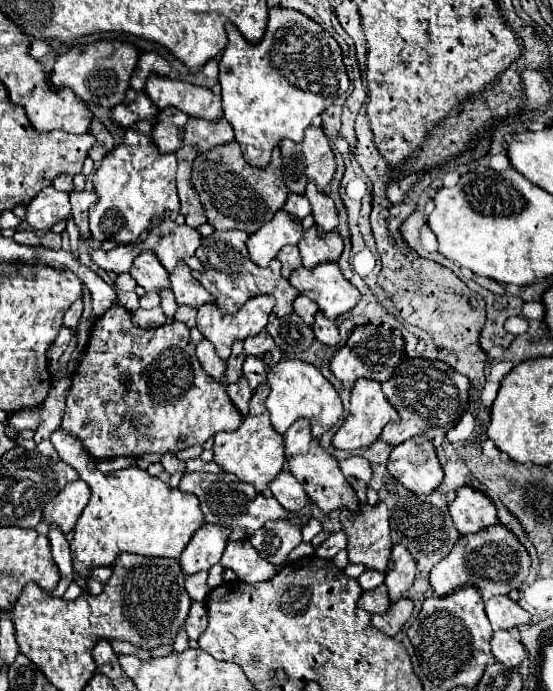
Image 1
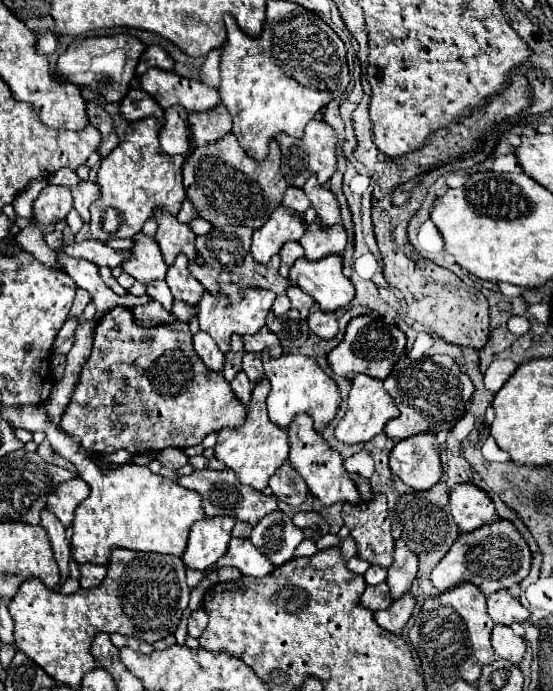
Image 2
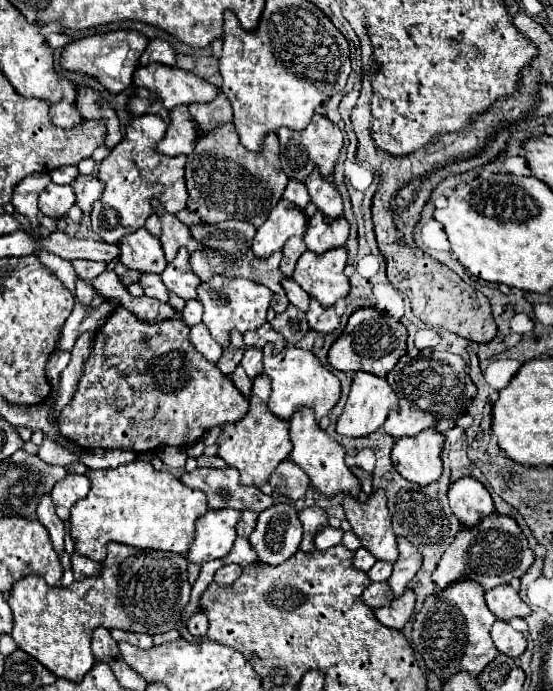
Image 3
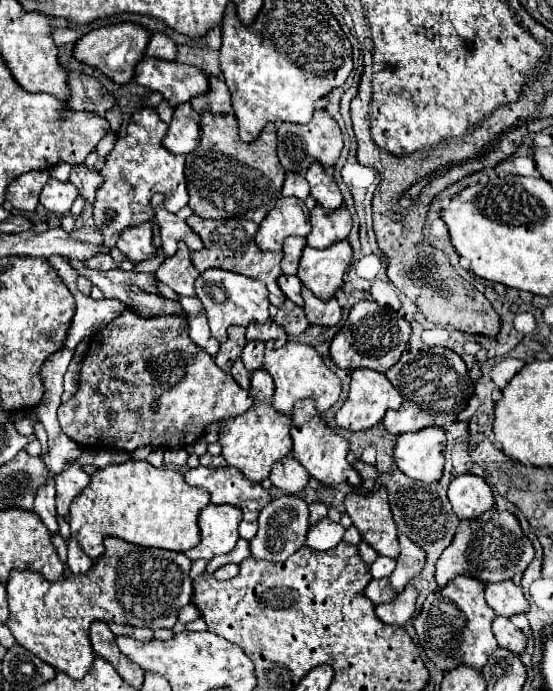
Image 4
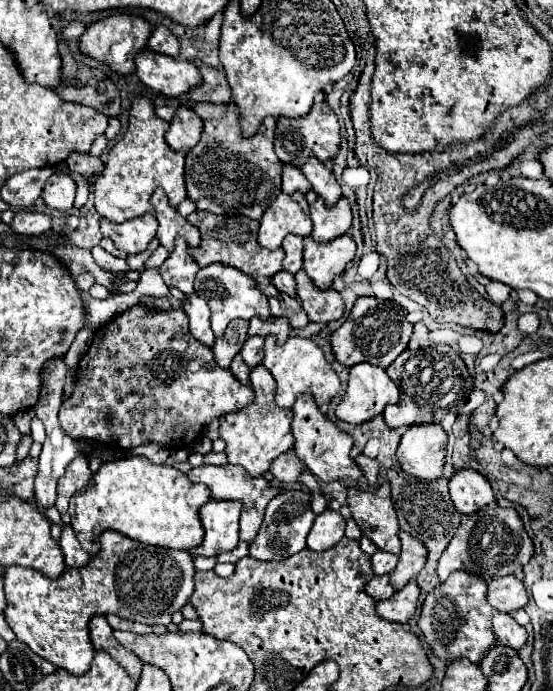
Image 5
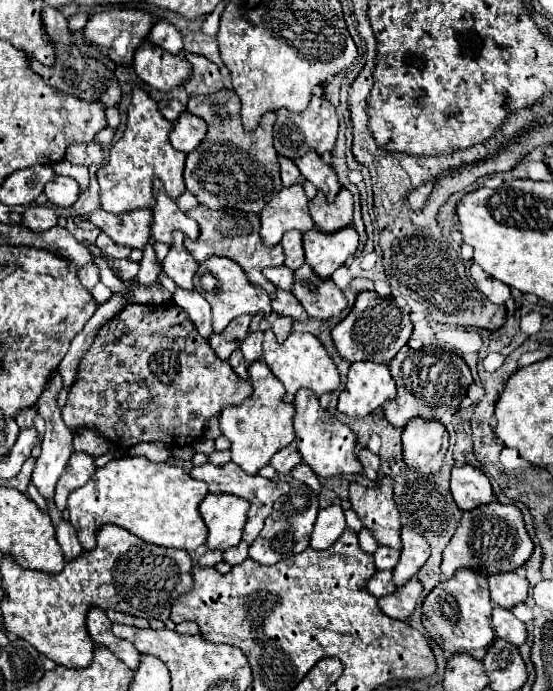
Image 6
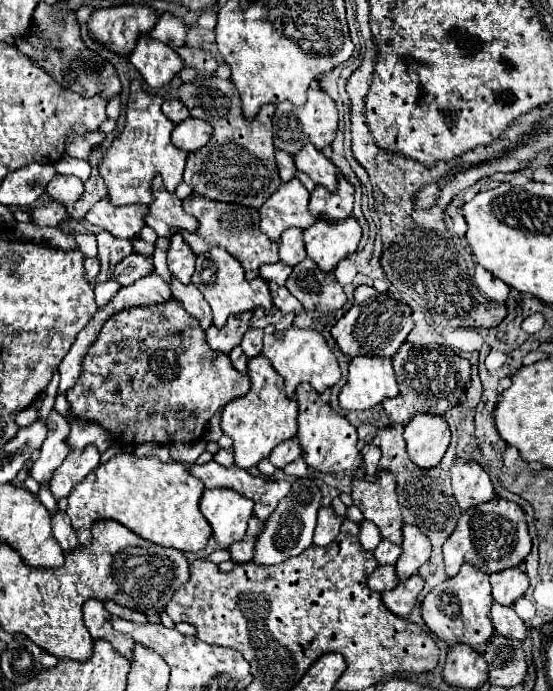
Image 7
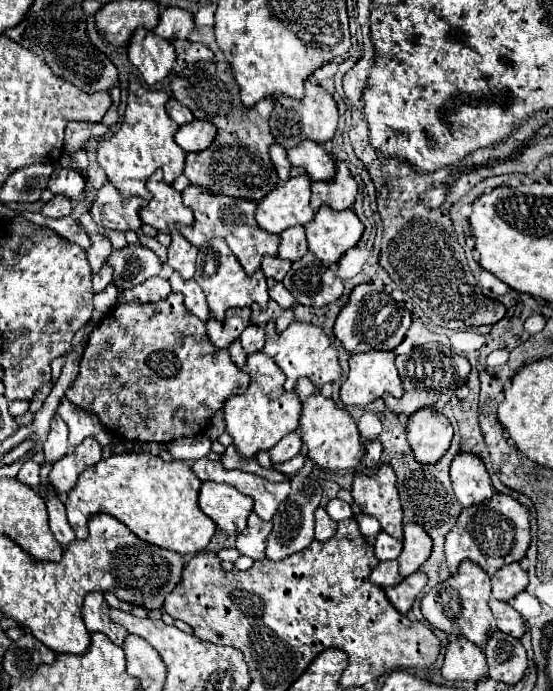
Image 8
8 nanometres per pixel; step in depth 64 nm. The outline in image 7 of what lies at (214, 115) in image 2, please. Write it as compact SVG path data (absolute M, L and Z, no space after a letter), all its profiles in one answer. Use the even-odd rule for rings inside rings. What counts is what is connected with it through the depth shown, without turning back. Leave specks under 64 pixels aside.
M180 46L180 48L176 48L176 52L182 56L182 62L184 62L184 68L180 70L180 78L184 82L194 80L198 76L212 76L218 68L216 58L202 48Z

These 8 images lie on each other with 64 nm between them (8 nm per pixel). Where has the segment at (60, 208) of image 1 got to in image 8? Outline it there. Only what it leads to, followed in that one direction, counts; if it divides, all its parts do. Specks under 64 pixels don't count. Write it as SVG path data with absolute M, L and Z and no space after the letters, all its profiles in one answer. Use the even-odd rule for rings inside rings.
M56 164L54 172L50 176L48 188L52 190L52 194L62 194L62 196L68 196L70 200L76 202L80 198L80 194L84 192L84 178L78 172Z

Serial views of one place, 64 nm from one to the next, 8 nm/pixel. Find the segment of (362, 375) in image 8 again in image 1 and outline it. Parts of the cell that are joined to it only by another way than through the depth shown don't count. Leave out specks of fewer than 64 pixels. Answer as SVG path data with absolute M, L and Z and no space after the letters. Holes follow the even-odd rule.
M360 378L360 380L356 380L352 394L350 394L350 414L336 430L332 444L342 450L358 450L362 446L370 446L380 436L382 428L388 422L396 422L396 420L400 420L400 416L388 402L388 398L384 396L380 384L374 380L368 380L368 378Z

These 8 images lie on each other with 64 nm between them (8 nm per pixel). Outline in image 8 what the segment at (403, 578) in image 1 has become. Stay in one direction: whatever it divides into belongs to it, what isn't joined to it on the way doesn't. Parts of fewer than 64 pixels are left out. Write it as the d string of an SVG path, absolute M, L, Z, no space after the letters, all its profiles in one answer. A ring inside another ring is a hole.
M406 522L404 524L404 550L398 556L400 576L406 578L418 572L420 566L428 560L430 552L432 552L432 538L428 536L428 532L424 532L424 528L420 528L420 524L416 522Z

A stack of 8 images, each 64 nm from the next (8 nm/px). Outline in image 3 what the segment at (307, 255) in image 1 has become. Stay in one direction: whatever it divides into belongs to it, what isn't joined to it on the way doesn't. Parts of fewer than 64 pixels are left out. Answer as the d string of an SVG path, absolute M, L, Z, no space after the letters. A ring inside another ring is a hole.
M316 212L308 220L308 232L304 236L304 242L306 242L308 250L322 254L326 250L344 246L348 240L348 232L350 232L350 224L344 216L340 216L336 220L324 220L324 216L320 216L320 212Z

